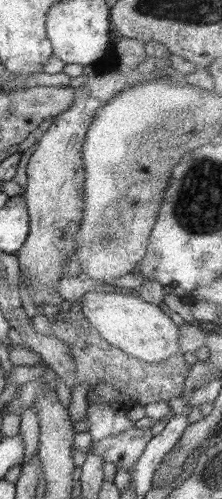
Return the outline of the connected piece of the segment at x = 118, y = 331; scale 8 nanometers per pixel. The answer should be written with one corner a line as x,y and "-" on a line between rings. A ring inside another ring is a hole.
126,290
87,292
81,298
82,312
87,321
112,346
149,363
159,363
179,354
179,326
159,306
149,304

